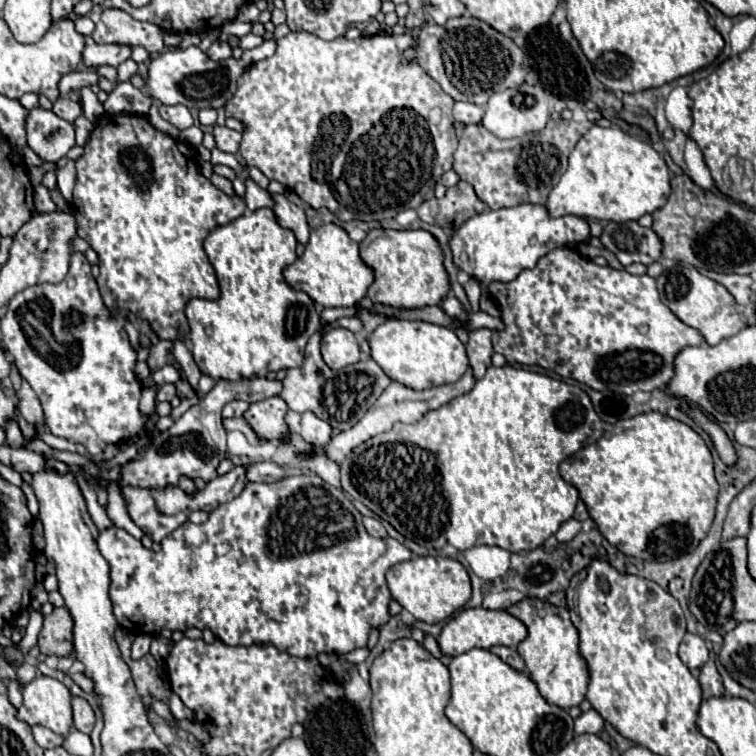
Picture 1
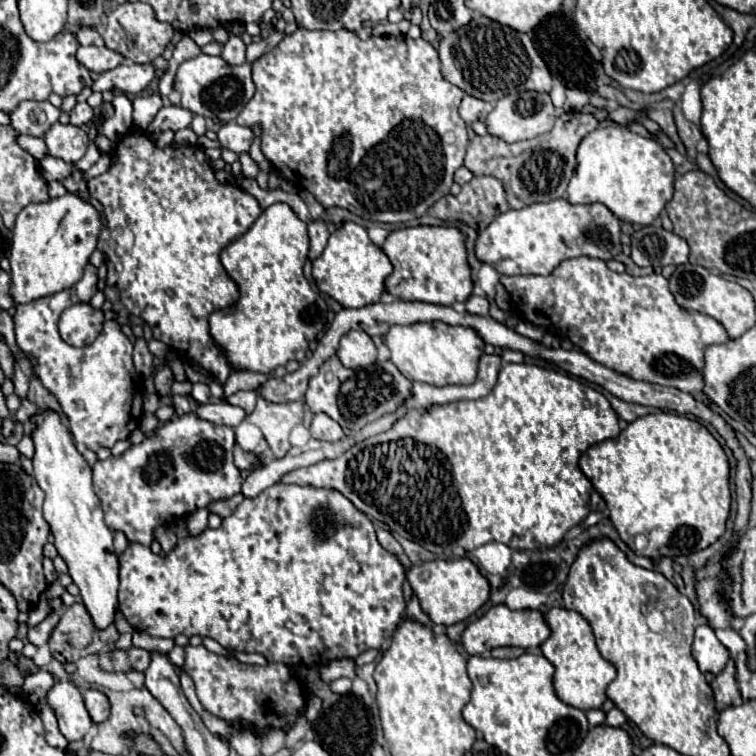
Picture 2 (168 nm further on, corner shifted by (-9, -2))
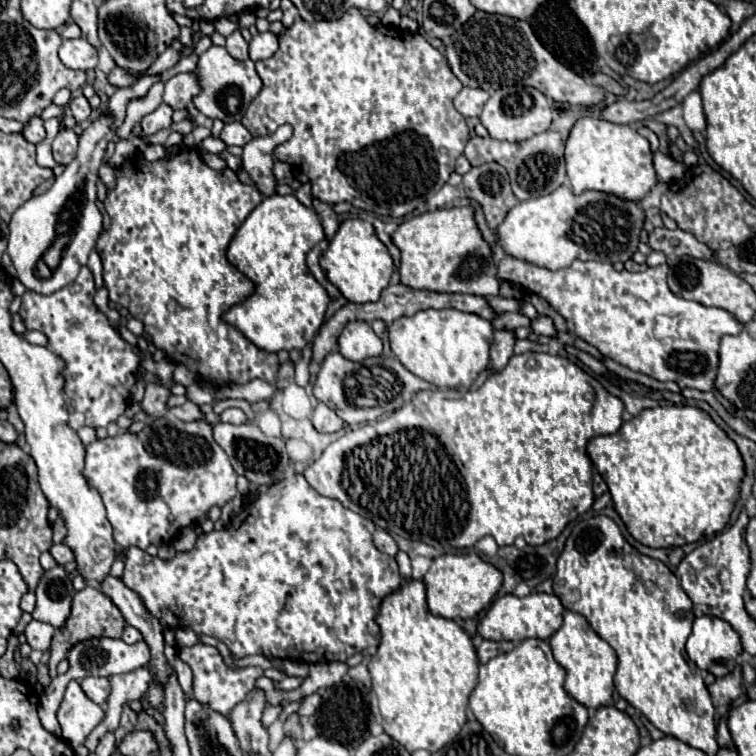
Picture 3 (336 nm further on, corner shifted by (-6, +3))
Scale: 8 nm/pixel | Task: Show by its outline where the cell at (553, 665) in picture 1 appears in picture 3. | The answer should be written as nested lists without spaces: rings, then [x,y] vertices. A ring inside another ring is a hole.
[[[566,612],[564,624],[558,632],[550,636],[548,642],[552,646],[556,662],[566,670],[566,690],[574,700],[578,700],[586,708],[600,708],[612,704],[618,658],[614,648],[594,632],[594,628],[588,624],[584,616],[576,612]]]

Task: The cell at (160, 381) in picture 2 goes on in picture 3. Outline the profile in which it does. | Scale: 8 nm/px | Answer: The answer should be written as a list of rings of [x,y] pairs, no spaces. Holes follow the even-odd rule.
[[[148,384],[148,386],[146,386],[146,394],[144,394],[140,406],[142,406],[142,410],[144,410],[148,416],[152,416],[152,418],[162,418],[162,416],[168,412],[168,408],[166,408],[168,396],[170,396],[170,390],[168,390],[168,388],[162,388],[162,386],[158,386],[158,384]]]

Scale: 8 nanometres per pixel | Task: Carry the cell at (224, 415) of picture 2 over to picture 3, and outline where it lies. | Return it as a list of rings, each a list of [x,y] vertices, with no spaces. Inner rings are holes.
[[[186,400],[182,406],[170,408],[170,414],[176,416],[176,418],[180,418],[180,420],[184,420],[184,422],[194,422],[194,420],[202,418],[200,408],[194,402],[190,402],[190,400]]]

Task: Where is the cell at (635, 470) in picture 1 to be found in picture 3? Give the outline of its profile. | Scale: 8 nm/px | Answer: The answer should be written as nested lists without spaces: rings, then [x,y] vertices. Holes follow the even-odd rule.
[[[696,406],[642,410],[616,434],[592,438],[588,456],[606,480],[630,534],[650,548],[714,538],[728,524],[746,474],[738,446]]]

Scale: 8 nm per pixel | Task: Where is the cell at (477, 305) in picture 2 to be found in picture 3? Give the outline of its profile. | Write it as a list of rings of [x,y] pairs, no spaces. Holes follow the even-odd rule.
[[[488,298],[488,302],[492,304],[492,308],[496,312],[520,312],[522,302],[516,298]]]

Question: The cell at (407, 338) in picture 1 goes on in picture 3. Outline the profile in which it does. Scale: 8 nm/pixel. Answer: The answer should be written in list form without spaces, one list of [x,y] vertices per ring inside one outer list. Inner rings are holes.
[[[456,308],[422,310],[414,316],[402,316],[388,326],[390,346],[396,358],[418,378],[436,388],[470,388],[482,370],[490,366],[492,322],[478,314],[460,312]]]

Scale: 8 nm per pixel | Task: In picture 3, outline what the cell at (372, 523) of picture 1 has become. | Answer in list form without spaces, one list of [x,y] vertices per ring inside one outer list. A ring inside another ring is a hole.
[[[380,528],[374,532],[374,546],[388,556],[396,556],[396,552],[398,552],[394,538],[386,530],[380,530]]]

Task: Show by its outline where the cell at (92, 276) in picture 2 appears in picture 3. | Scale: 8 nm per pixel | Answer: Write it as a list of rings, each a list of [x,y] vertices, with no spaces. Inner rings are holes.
[[[84,266],[72,284],[50,296],[28,290],[22,296],[20,316],[28,330],[44,332],[50,340],[48,348],[66,360],[64,392],[74,402],[76,410],[86,416],[86,424],[98,428],[108,426],[124,414],[130,402],[130,388],[136,382],[140,356],[96,308],[94,292],[92,272]]]

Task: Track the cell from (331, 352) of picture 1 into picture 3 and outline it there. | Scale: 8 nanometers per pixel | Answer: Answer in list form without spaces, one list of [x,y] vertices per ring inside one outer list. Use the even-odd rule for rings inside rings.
[[[356,320],[346,324],[346,328],[340,334],[340,354],[348,360],[366,360],[370,356],[382,354],[382,340],[374,334],[368,322]]]

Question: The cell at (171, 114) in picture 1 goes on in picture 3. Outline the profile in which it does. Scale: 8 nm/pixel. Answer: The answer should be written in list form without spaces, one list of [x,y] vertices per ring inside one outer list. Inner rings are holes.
[[[160,104],[152,114],[148,114],[148,116],[144,116],[144,120],[142,120],[142,132],[140,132],[140,136],[142,138],[146,138],[146,136],[152,136],[152,134],[156,134],[158,130],[164,130],[164,128],[170,128],[172,126],[172,108],[168,106],[168,104]]]

